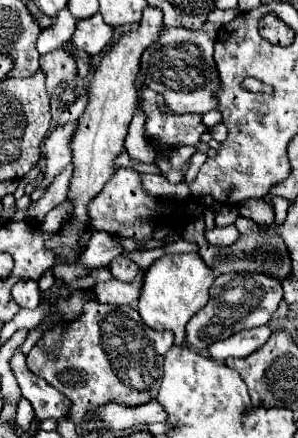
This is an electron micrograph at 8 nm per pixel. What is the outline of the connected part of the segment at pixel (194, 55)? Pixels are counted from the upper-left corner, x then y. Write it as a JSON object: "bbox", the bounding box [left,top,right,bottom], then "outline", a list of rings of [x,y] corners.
{"bbox":[140,23,222,113],"outline":[[[206,23],[198,31],[164,27],[160,39],[144,51],[140,69],[144,73],[144,83],[148,83],[150,89],[154,89],[166,99],[166,107],[170,111],[206,113],[218,109],[218,99],[214,95],[216,91],[220,91],[222,83],[212,57],[214,41],[216,41],[216,27],[212,23]]]}

